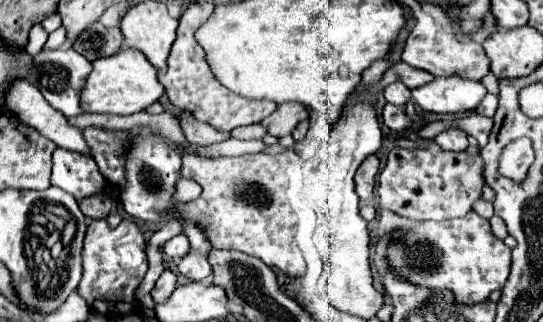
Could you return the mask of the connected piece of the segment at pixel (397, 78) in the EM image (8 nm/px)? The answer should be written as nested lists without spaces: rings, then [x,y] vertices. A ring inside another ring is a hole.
[[[397,62],[393,68],[389,68],[383,76],[383,80],[375,86],[375,92],[371,92],[369,96],[375,96],[377,92],[381,92],[385,86],[389,86],[391,82],[403,82],[405,86],[409,88],[417,88],[417,86],[423,86],[423,84],[429,84],[435,76],[433,74],[427,74],[425,70],[419,70],[419,68],[413,68],[405,62]]]

